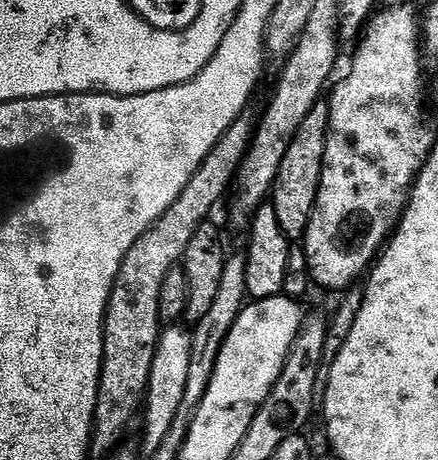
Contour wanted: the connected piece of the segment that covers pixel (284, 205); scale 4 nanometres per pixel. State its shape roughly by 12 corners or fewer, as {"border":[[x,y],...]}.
{"border":[[328,105],[288,143],[272,190],[280,231],[306,236],[316,203]]}

